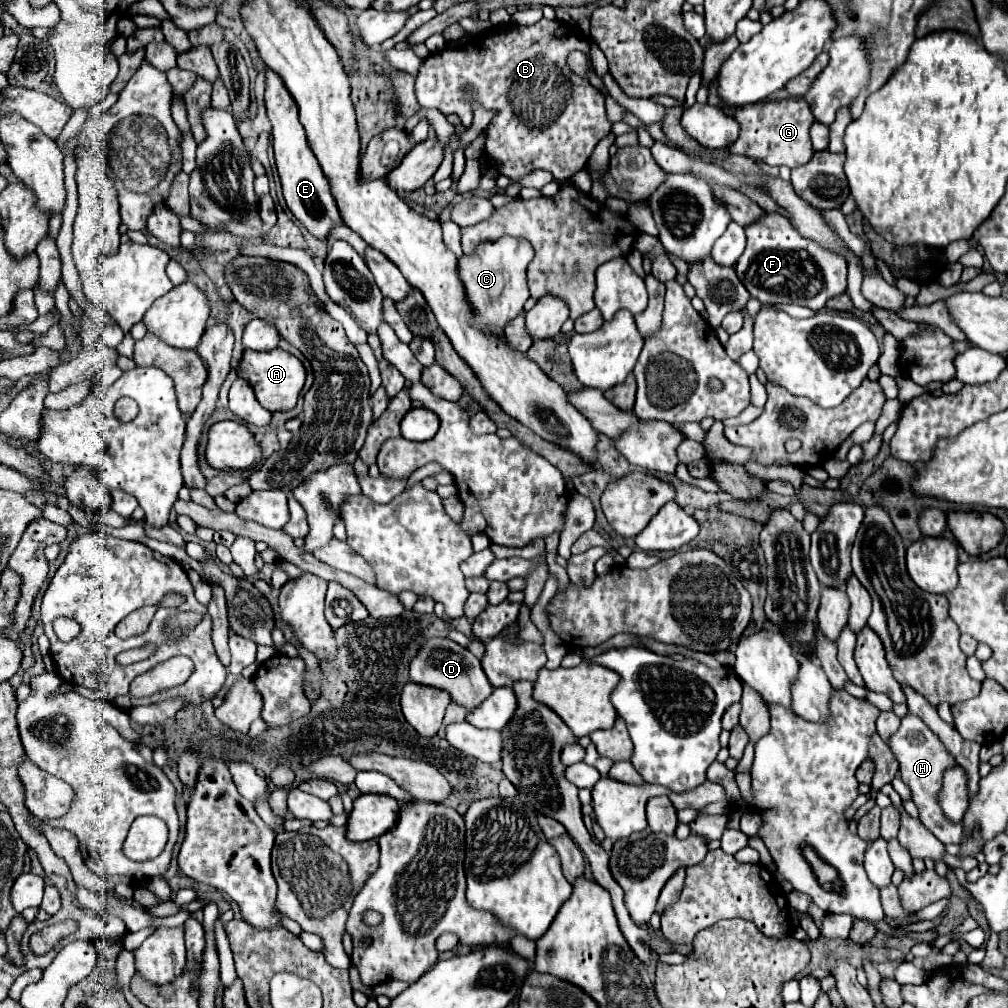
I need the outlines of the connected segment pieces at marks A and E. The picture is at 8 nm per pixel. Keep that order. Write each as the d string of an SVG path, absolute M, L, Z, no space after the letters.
M271 349L271 351L245 351L243 359L239 363L237 373L249 381L249 385L255 391L257 401L271 413L275 411L289 411L297 405L299 393L305 385L305 367L303 363L283 349Z
M267 69L265 73L267 85L265 85L265 107L267 117L273 125L273 149L275 149L275 161L277 171L281 177L283 197L289 207L289 211L295 215L295 219L317 239L329 241L331 229L341 225L339 211L335 209L335 201L331 201L331 191L327 189L327 177L323 177L323 171L319 169L319 163L315 161L315 155L311 153L311 147L307 145L307 137L303 133L303 125L299 121L295 99L287 89L283 89L283 81Z

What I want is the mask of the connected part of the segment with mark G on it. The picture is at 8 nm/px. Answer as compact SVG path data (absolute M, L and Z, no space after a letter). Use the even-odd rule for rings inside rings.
M783 99L773 103L767 101L759 105L747 105L747 109L737 109L735 119L741 125L741 135L729 147L731 153L763 161L771 167L787 165L789 169L805 165L815 153L809 137L809 129L815 119L805 99Z

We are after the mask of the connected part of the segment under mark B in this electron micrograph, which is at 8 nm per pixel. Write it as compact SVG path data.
M543 17L535 25L509 23L503 27L491 27L489 31L473 35L461 45L445 47L439 53L431 53L423 61L415 81L417 101L421 107L435 107L445 115L455 113L459 115L465 127L471 127L471 119L473 119L471 107L467 101L455 95L455 87L463 87L463 85L475 87L481 105L485 109L495 111L495 117L483 129L483 133L487 137L485 155L497 163L499 175L505 175L511 181L515 181L531 169L545 169L553 175L555 183L563 183L571 179L575 171L587 165L587 159L591 157L595 145L605 135L609 135L613 127L613 123L607 119L605 97L585 77L575 75L567 65L567 55L571 49L583 51L591 61L589 43L557 19L549 21Z

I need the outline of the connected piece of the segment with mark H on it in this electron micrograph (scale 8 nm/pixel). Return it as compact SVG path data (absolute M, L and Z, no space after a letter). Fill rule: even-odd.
M911 713L901 719L901 727L891 737L889 747L895 753L895 757L899 759L899 775L903 779L903 783L911 789L911 799L919 809L919 821L945 845L963 843L963 839L965 839L963 821L953 823L951 819L945 817L943 809L939 807L943 775L947 769L953 769L957 765L955 757L945 749L945 745L939 741L939 737L935 737L935 733L931 733L931 729L927 729L927 725L923 725L923 721L919 721L919 717L915 717Z

